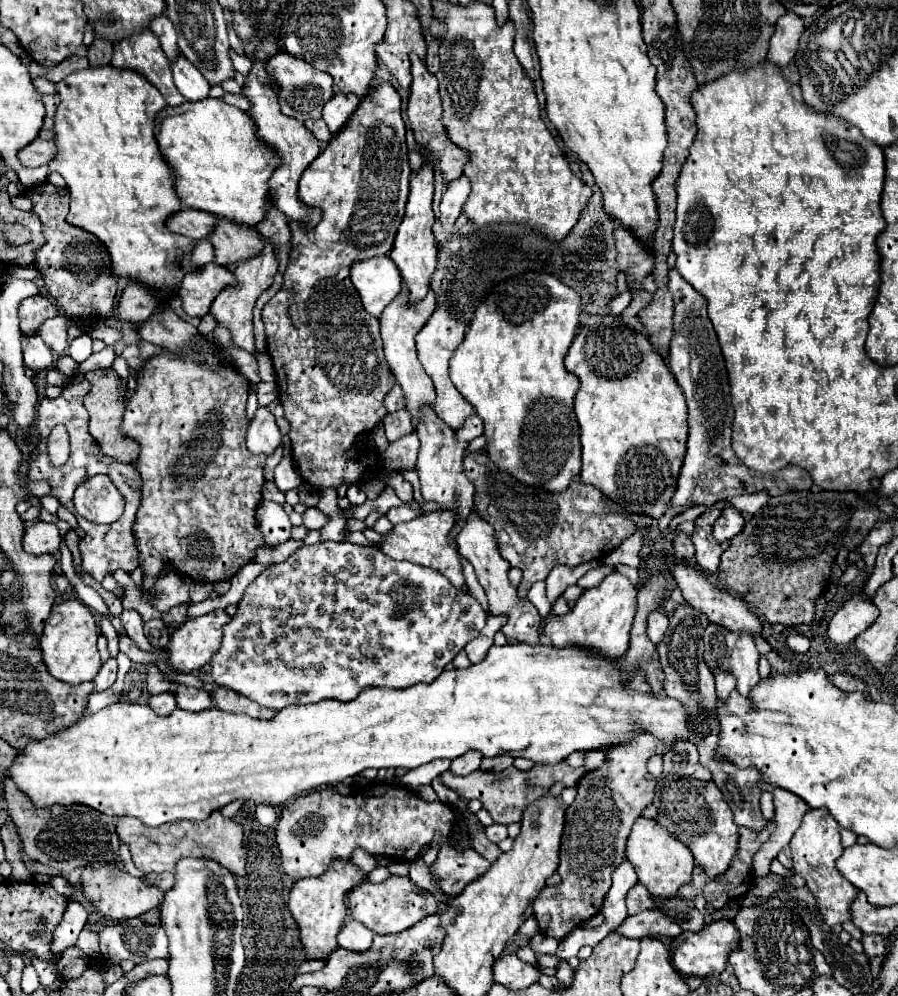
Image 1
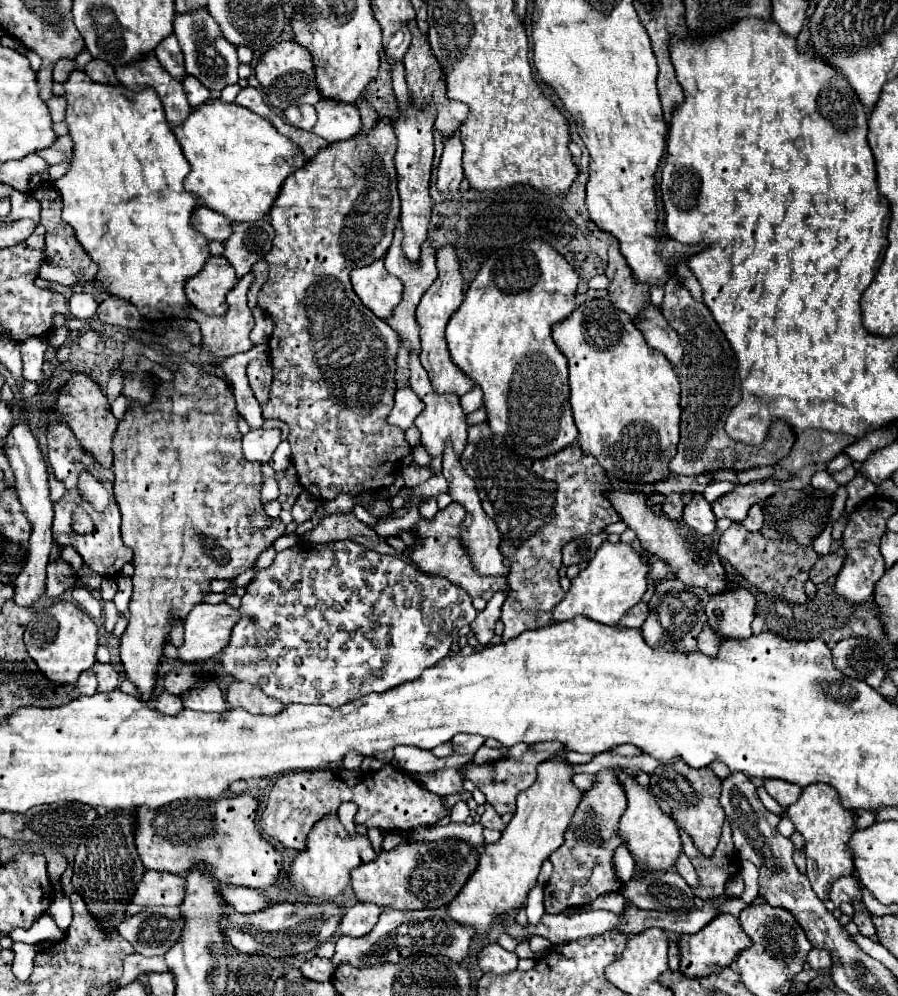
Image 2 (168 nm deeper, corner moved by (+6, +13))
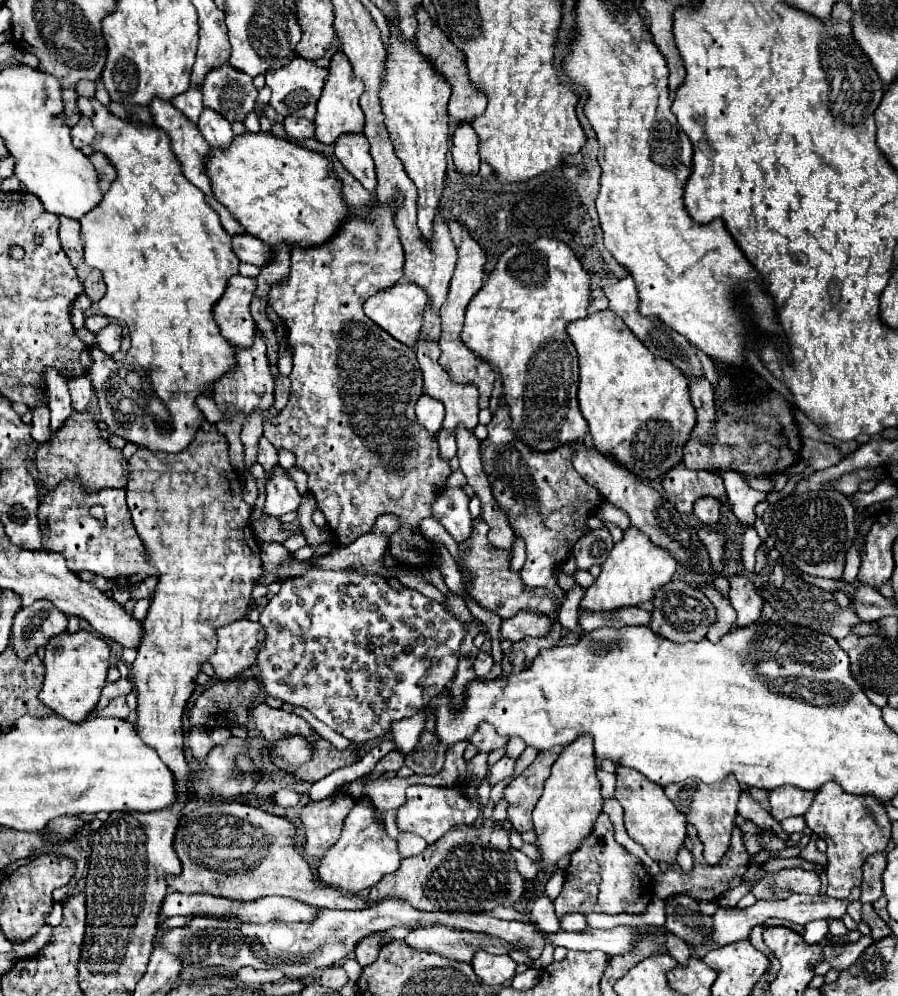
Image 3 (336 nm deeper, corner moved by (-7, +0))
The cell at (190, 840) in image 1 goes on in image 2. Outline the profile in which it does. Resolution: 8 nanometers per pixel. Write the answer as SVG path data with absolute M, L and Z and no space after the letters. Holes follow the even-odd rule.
M237 795L237 797L223 797L223 799L183 799L171 803L161 809L135 809L137 815L137 829L135 829L135 843L139 857L145 869L153 871L167 871L167 873L189 873L193 867L207 869L217 881L243 885L243 887L271 887L283 869L281 853L261 835L255 825L259 803L251 795Z

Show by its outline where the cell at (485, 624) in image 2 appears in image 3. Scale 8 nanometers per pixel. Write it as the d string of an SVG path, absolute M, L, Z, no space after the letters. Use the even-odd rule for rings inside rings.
M520 610L512 618L502 620L498 636L500 636L500 642L504 642L504 640L518 642L524 636L542 636L548 632L548 628L550 628L550 618L546 618L542 614L532 614L532 612Z

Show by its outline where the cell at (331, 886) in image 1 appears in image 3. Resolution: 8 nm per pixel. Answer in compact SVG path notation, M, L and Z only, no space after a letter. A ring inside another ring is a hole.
M360 798L352 812L346 816L342 826L342 834L330 850L326 850L324 858L318 866L318 882L338 888L342 894L364 894L364 890L372 888L384 874L396 872L400 866L400 854L396 842L390 840L382 826L374 820L374 804L370 798Z

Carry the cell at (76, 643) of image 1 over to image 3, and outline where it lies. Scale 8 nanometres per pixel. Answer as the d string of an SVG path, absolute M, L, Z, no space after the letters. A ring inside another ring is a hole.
M78 630L74 634L66 632L58 634L58 638L50 638L48 646L44 646L46 678L38 698L58 716L70 722L82 722L86 714L96 706L100 692L106 684L108 660L110 660L110 646L106 644L104 638L88 630Z

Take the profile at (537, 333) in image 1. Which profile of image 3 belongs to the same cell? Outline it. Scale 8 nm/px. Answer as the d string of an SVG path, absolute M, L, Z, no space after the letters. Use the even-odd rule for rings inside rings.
M538 238L532 244L508 248L488 276L482 290L468 304L462 342L484 362L498 368L504 388L504 402L510 408L512 432L534 452L550 452L586 440L588 424L578 408L578 354L572 346L566 324L588 316L590 274L582 268L574 252L560 240Z

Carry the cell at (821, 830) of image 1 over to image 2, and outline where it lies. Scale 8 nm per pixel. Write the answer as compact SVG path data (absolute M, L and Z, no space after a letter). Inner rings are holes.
M813 783L803 787L801 797L787 807L787 817L793 821L795 831L805 837L805 855L807 855L807 879L811 881L813 891L825 903L825 907L835 909L827 899L829 885L837 877L853 875L853 853L849 849L849 839L855 831L855 813L845 809L839 801L837 791L825 783Z

